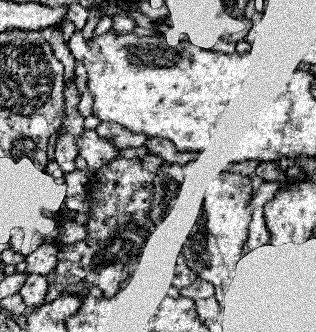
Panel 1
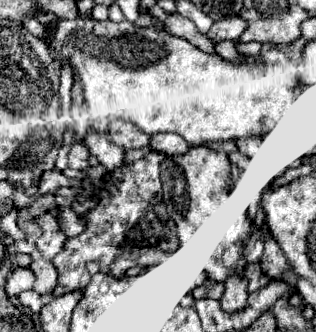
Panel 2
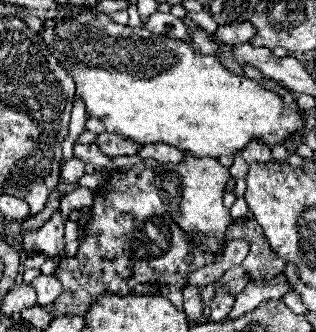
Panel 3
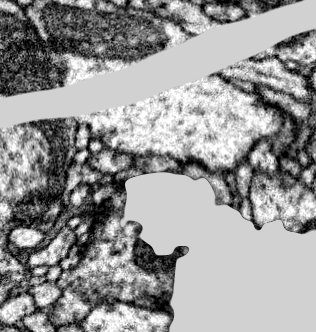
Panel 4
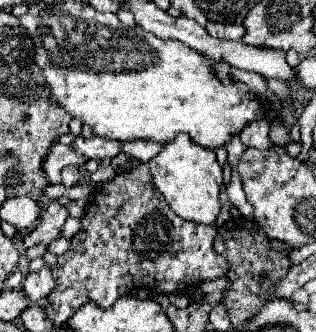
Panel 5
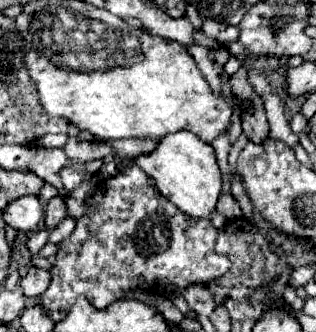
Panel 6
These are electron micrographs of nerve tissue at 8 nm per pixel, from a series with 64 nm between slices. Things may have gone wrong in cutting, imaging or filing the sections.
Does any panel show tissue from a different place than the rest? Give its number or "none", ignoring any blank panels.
none

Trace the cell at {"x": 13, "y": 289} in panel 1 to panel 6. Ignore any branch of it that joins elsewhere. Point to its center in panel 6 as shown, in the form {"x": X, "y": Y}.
{"x": 8, "y": 305}

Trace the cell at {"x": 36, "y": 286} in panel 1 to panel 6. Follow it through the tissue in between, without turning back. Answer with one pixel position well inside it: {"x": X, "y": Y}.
{"x": 37, "y": 280}

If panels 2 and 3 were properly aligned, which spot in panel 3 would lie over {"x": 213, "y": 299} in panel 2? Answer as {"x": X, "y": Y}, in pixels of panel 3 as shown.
{"x": 197, "y": 292}

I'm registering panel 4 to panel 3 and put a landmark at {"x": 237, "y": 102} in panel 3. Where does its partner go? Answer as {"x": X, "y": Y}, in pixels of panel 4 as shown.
{"x": 241, "y": 113}

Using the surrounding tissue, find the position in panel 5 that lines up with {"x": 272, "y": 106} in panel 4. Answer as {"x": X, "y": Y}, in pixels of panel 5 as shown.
{"x": 268, "y": 94}

